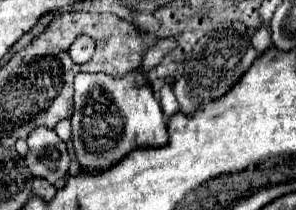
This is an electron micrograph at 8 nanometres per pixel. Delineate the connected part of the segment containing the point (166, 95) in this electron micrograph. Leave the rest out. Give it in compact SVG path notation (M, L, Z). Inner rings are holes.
M164 86L164 88L158 92L158 96L160 96L162 112L164 112L164 116L170 120L170 118L180 110L180 106L178 106L178 102L176 102L176 96L172 94L172 88L170 88L170 86Z

